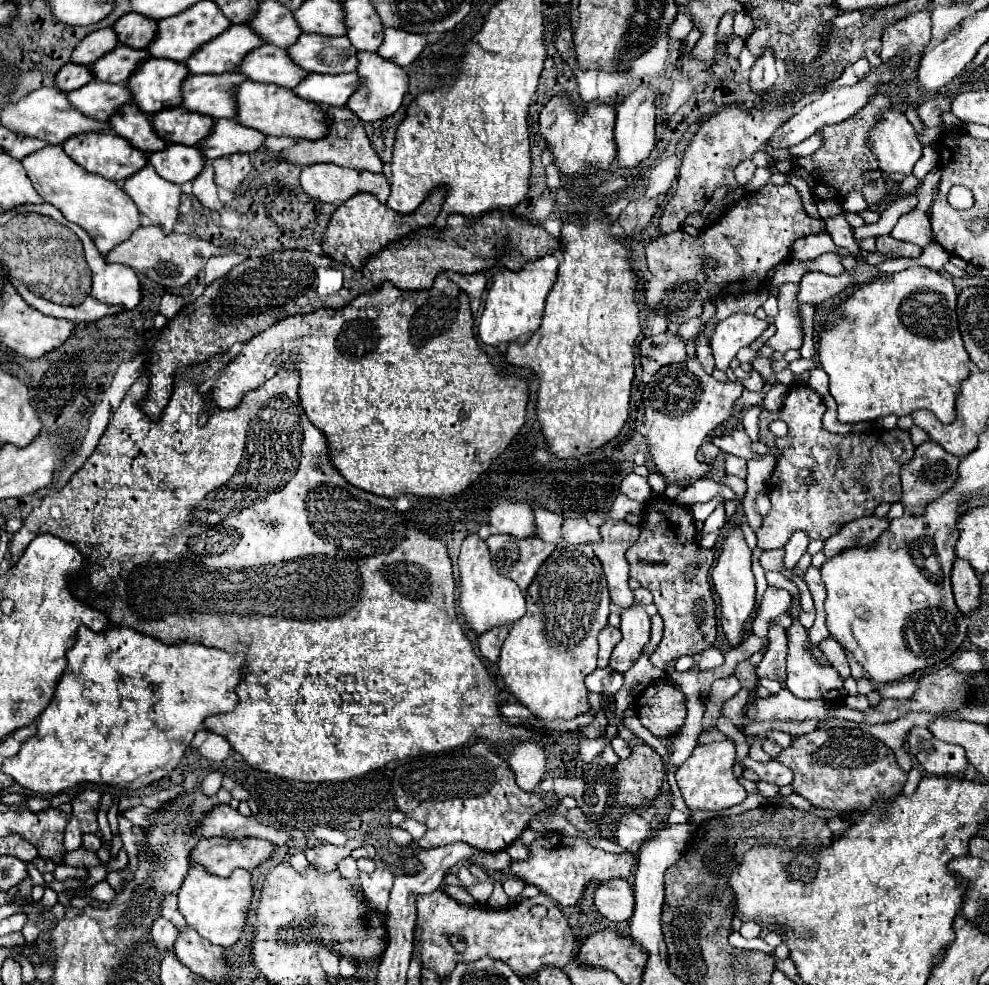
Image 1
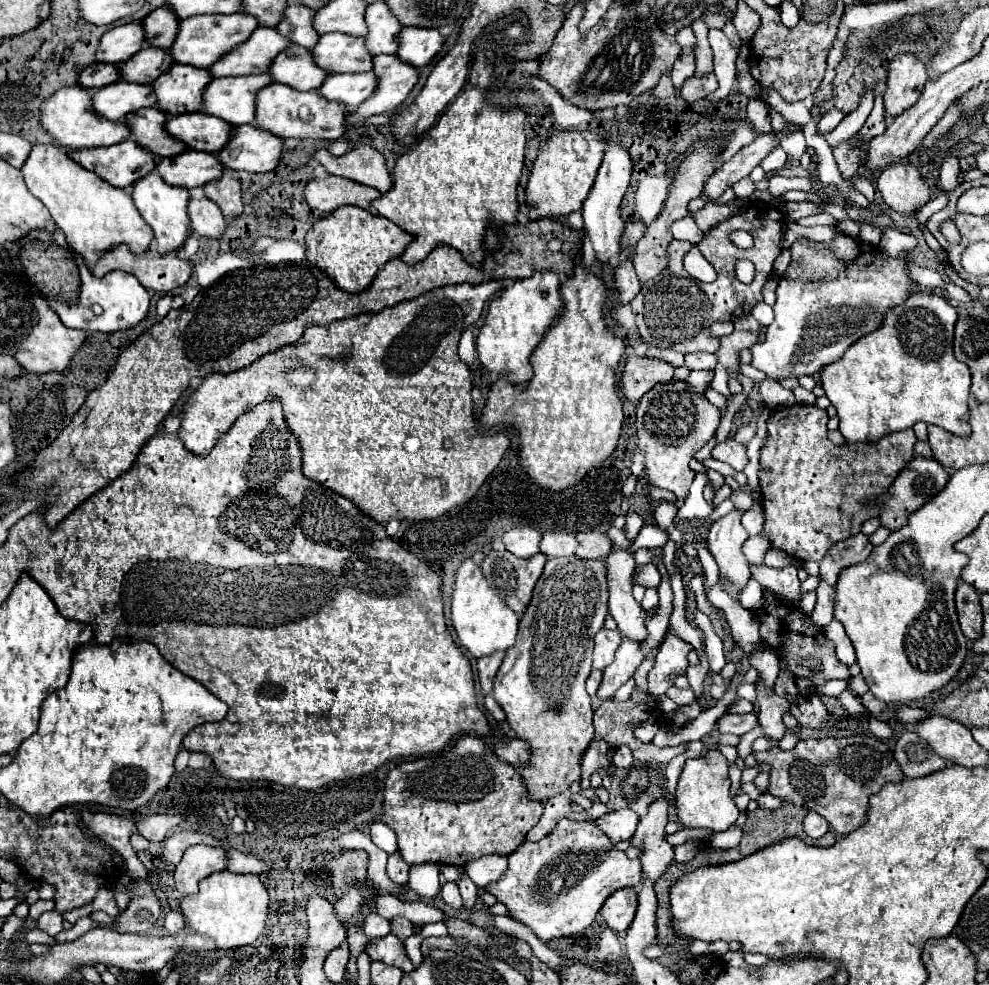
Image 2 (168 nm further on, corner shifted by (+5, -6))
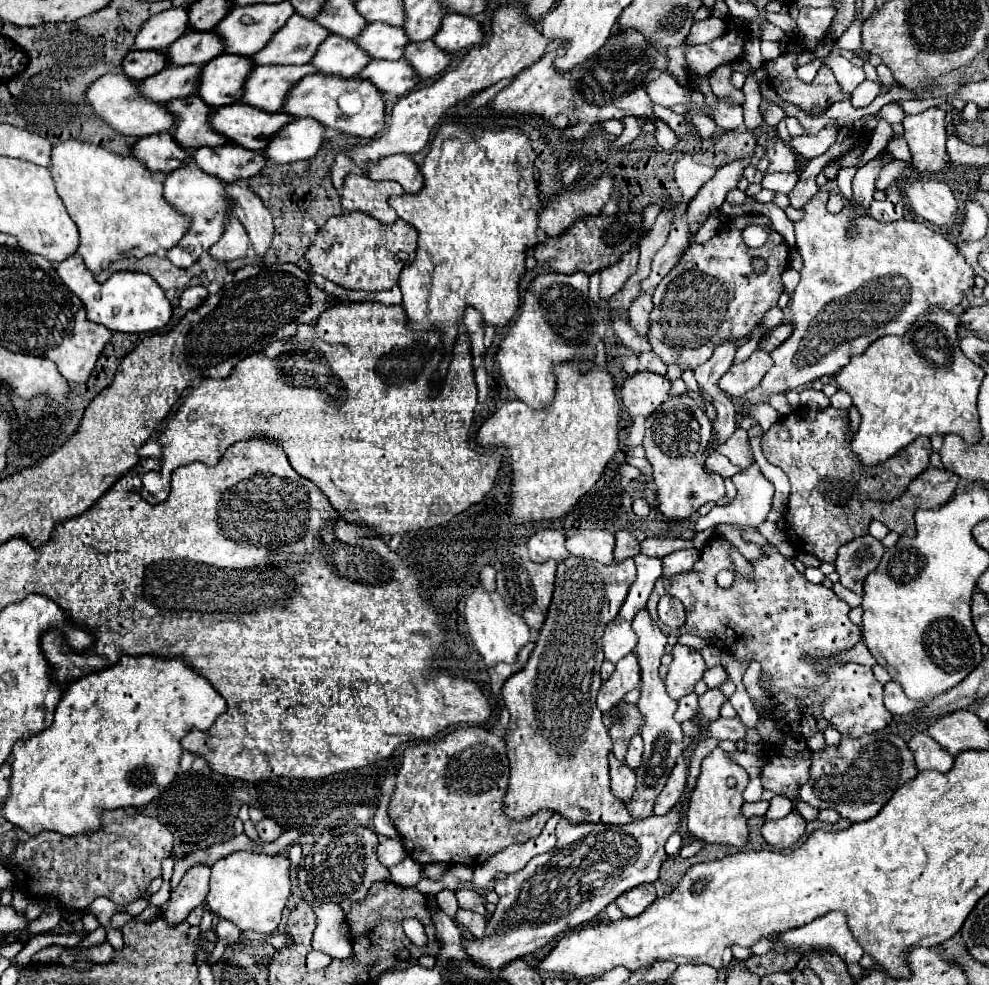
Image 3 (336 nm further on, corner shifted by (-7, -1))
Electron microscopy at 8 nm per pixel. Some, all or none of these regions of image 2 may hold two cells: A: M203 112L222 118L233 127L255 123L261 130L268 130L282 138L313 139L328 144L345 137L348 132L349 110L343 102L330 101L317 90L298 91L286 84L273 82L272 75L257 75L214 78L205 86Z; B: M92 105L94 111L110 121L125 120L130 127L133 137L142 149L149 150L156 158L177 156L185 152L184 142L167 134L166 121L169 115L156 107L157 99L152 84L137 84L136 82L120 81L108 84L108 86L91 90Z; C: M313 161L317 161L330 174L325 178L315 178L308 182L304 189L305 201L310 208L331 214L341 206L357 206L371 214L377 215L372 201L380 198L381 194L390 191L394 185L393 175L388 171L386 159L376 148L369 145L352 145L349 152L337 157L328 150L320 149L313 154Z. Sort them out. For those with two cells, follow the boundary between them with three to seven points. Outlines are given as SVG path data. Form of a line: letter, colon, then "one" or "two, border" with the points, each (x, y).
A: two, border (273, 83), (265, 85), (256, 94), (255, 122)
B: two, border (155, 107), (140, 107), (129, 113), (124, 119)
C: two, border (330, 175), (338, 175), (353, 179), (359, 183), (371, 185), (381, 193)

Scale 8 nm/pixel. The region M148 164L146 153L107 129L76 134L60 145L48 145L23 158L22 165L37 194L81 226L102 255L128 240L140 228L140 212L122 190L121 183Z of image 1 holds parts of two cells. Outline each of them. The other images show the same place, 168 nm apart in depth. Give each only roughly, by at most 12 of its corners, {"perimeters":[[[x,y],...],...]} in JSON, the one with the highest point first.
{"perimeters":[[[109,129],[60,145],[85,171],[121,184],[146,153]],[[61,145],[29,154],[37,194],[102,255],[140,228],[120,183],[90,174]]]}

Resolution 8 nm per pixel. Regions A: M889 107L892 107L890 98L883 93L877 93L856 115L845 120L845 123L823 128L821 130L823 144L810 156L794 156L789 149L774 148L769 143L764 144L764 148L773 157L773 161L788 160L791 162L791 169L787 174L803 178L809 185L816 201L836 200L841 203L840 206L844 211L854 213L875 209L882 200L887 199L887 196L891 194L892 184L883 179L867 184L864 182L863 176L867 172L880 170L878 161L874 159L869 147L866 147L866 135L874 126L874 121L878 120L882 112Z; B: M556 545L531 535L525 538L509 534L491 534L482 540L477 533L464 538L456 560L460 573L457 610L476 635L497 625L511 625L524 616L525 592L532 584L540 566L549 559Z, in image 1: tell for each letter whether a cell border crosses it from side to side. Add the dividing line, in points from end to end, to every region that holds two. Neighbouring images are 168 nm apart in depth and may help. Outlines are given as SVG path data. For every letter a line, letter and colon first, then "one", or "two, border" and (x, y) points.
A: two, border (841, 203), (852, 191), (857, 191), (866, 202), (868, 208)
B: two, border (486, 540), (492, 567), (503, 575), (510, 577), (524, 592)

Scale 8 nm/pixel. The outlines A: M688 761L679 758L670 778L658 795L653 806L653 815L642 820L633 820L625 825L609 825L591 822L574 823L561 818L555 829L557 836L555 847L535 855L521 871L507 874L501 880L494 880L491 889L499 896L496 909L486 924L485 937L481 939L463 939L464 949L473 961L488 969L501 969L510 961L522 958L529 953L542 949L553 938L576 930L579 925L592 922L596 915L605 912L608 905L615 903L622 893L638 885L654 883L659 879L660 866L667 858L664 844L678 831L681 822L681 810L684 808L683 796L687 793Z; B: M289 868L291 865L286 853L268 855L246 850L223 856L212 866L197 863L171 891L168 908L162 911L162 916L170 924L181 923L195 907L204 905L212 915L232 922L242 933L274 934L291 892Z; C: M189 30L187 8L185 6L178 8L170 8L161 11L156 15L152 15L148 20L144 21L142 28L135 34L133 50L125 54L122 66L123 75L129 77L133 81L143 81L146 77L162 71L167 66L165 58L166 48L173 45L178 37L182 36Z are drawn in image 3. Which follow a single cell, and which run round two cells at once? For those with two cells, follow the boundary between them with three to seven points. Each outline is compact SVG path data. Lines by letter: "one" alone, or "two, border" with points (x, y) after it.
A: two, border (682, 803), (675, 804), (662, 816), (653, 814)
B: two, border (211, 866), (208, 885), (204, 904)
C: two, border (133, 50), (159, 50), (164, 52)

